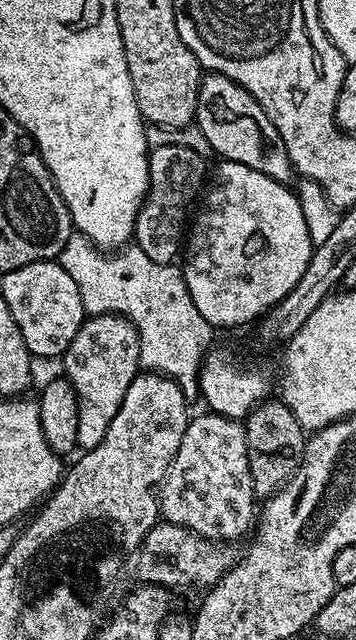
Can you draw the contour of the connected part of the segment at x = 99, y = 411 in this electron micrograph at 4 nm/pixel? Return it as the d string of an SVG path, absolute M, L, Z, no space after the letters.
M113 313L104 316L87 316L77 330L73 342L63 351L62 375L77 394L77 445L80 449L96 448L109 430L121 398L129 390L129 382L139 375L139 332L124 316Z

